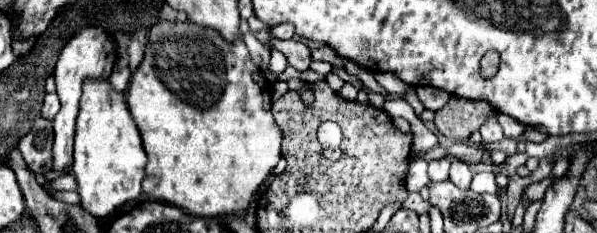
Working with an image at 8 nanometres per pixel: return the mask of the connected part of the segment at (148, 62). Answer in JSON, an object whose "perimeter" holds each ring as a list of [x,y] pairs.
{"perimeter":[[[162,21],[156,23],[148,33],[146,57],[144,57],[142,65],[138,67],[138,71],[132,75],[130,85],[128,85],[128,109],[130,109],[130,115],[132,115],[132,119],[134,119],[134,123],[140,131],[144,151],[148,155],[146,177],[142,181],[144,193],[154,201],[176,205],[176,207],[188,211],[194,217],[228,217],[228,215],[244,213],[250,207],[250,203],[256,201],[262,185],[272,175],[270,171],[276,167],[276,163],[282,157],[282,153],[280,153],[282,131],[276,125],[276,121],[272,119],[270,107],[272,107],[270,87],[268,87],[266,79],[262,77],[262,71],[252,63],[252,59],[248,55],[248,49],[246,49],[242,39],[238,39],[234,45],[230,45],[230,43],[222,41],[222,37],[218,37],[218,33],[214,33],[210,29],[202,29],[200,25],[194,25],[190,21],[186,21],[186,23],[178,23],[178,21],[176,23],[162,23]]]}

